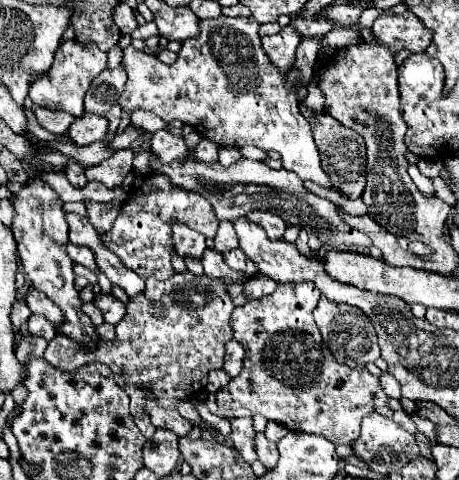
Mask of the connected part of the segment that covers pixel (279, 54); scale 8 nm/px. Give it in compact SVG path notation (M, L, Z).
M282 27L278 35L262 37L262 47L278 71L288 71L294 65L298 43L300 35L292 27Z

